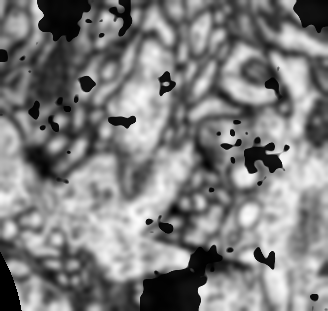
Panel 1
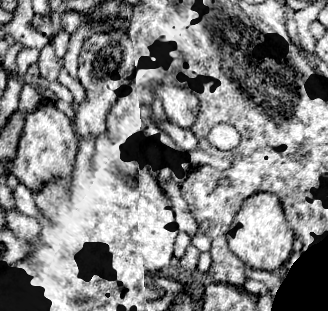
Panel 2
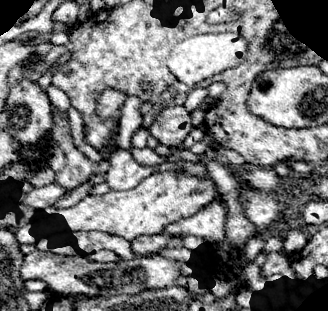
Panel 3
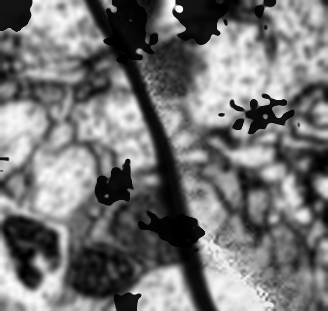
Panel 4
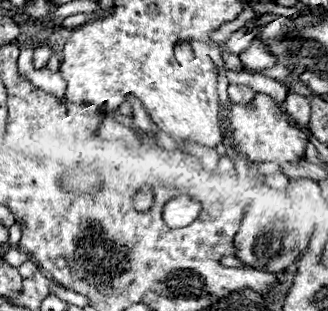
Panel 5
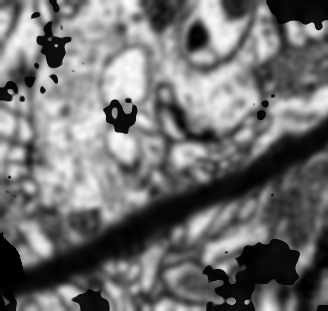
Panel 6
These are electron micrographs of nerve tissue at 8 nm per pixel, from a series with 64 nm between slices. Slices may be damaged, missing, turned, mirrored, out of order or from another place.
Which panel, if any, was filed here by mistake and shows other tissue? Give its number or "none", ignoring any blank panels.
4

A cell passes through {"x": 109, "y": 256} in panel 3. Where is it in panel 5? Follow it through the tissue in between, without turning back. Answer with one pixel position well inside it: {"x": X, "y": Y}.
{"x": 296, "y": 106}

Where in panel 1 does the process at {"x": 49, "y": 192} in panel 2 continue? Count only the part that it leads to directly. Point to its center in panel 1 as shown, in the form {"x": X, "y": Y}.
{"x": 104, "y": 130}

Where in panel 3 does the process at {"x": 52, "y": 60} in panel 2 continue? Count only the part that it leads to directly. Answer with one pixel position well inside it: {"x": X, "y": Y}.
{"x": 37, "y": 198}

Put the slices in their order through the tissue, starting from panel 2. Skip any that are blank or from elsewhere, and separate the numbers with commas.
2, 5, 1, 6, 3

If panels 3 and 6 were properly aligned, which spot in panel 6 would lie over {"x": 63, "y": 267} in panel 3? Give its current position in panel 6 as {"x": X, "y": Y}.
{"x": 236, "y": 236}

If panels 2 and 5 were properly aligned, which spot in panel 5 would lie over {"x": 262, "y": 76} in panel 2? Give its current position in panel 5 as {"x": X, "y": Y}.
{"x": 100, "y": 247}

